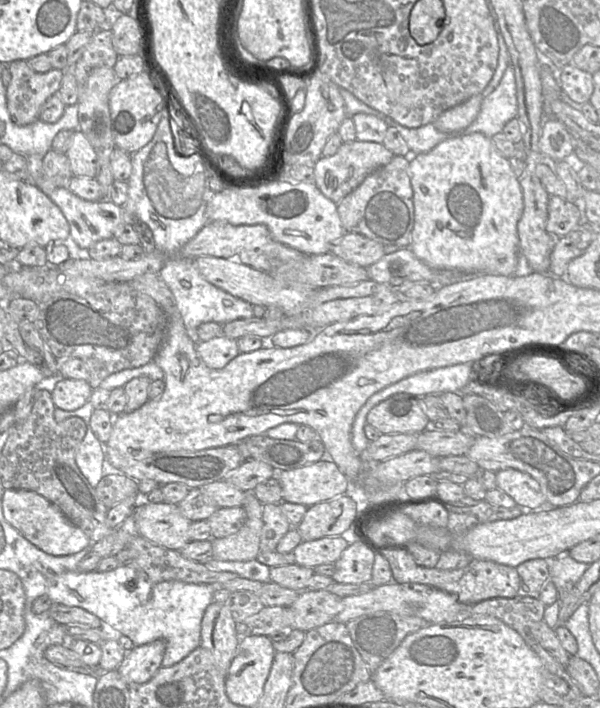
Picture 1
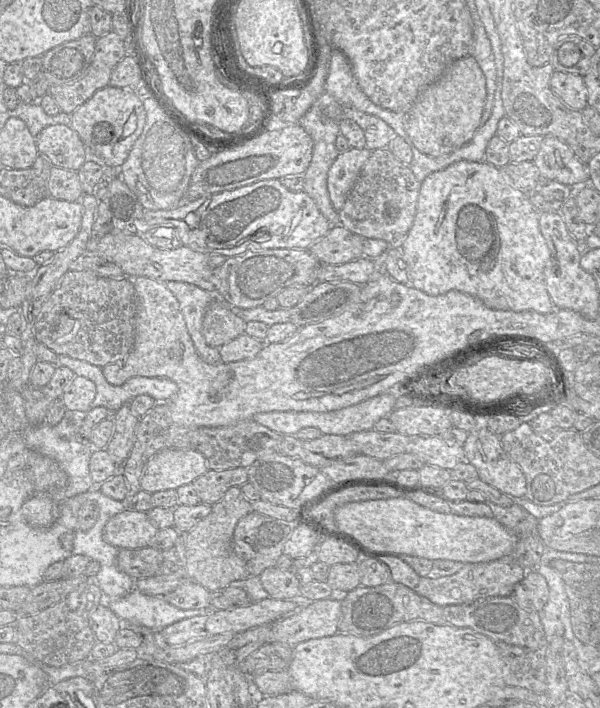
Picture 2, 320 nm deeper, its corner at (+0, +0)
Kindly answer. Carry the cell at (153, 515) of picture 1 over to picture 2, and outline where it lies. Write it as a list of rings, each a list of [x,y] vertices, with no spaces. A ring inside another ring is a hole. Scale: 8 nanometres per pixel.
[[[124,509],[114,515],[103,529],[103,539],[118,549],[135,549],[149,547],[150,541],[159,529],[150,521],[146,512]]]

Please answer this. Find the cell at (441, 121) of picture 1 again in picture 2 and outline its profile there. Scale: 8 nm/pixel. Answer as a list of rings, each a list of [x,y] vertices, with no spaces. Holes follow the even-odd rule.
[[[472,56],[457,59],[404,113],[405,131],[420,152],[433,157],[450,154],[469,142],[480,127],[485,102],[486,79],[480,66]]]

